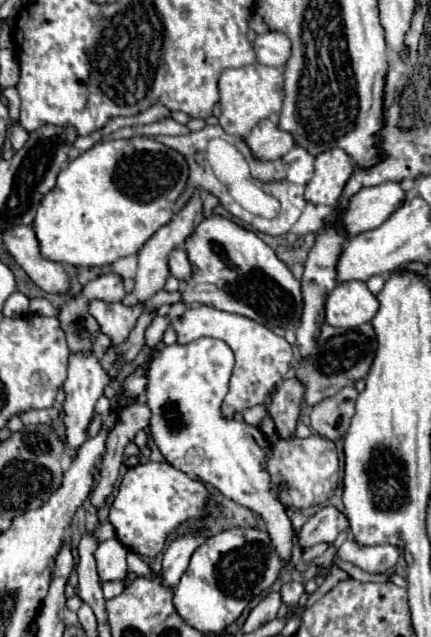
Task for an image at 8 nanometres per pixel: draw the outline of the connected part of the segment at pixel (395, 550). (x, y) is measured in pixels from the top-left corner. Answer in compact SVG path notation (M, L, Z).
M348 538L340 548L338 548L338 556L342 560L348 560L356 566L360 566L366 572L388 572L390 568L396 566L398 558L400 558L400 548L394 544L382 544L382 546L368 546L368 548L360 548L358 544L354 544L352 538Z

